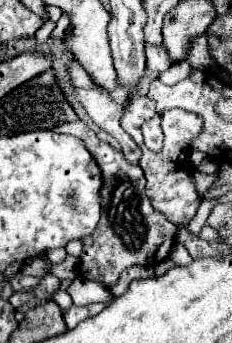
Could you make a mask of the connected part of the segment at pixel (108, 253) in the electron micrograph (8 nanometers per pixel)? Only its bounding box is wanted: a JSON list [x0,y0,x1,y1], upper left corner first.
[55,122,175,288]

